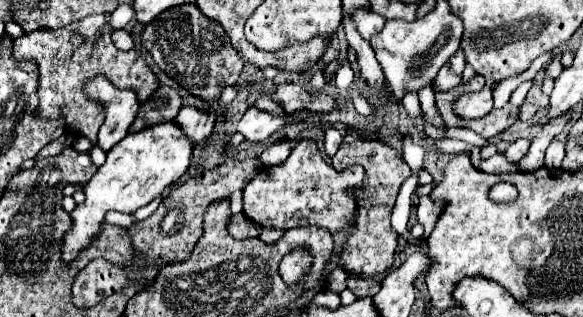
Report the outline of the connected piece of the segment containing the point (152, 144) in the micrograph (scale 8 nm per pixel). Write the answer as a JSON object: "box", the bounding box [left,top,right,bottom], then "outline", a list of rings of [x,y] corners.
{"box":[65,120,193,260],"outline":[[[175,120],[153,124],[139,132],[127,134],[119,144],[115,144],[107,152],[107,162],[85,184],[85,202],[77,204],[71,212],[73,228],[65,234],[65,260],[73,260],[77,252],[99,234],[99,226],[103,224],[103,216],[107,210],[119,210],[127,214],[135,212],[137,208],[157,198],[167,184],[179,180],[189,168],[191,152],[193,144],[181,132],[181,128],[177,128]]]}

